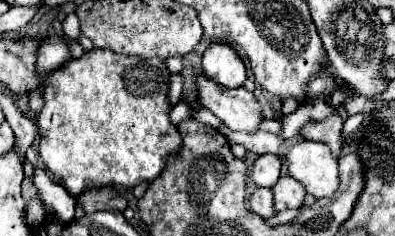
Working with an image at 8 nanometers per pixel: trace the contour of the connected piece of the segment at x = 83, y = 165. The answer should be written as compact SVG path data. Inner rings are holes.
M110 50L84 52L82 58L68 62L44 80L44 108L36 118L40 128L40 156L48 170L62 178L64 188L72 196L80 196L92 188L120 186L134 188L142 182L156 180L168 158L176 156L182 146L178 128L170 120L168 98L170 70L160 58L128 58Z

